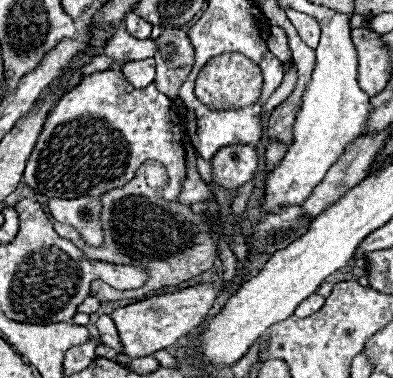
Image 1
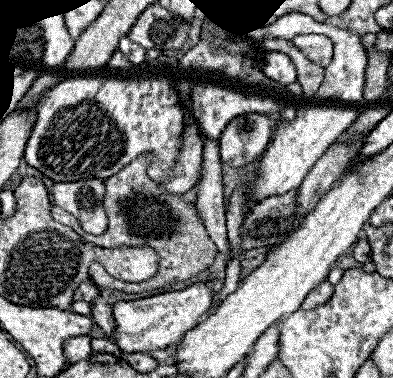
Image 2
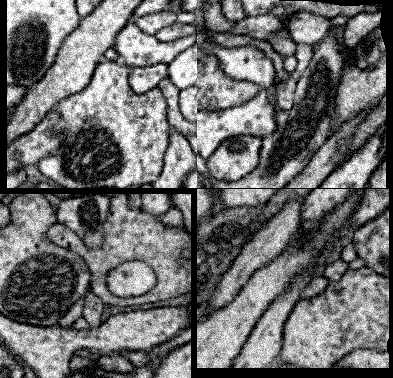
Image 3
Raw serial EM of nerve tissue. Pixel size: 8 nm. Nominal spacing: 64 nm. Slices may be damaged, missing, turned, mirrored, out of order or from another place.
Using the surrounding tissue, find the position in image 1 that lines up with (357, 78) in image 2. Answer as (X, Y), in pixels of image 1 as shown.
(346, 62)

